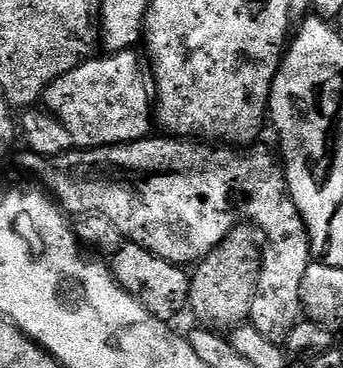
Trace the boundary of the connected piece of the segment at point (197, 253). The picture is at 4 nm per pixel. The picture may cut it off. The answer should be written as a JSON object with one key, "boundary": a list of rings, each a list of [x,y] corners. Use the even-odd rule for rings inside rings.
{"boundary":[[[146,138],[130,144],[109,144],[106,148],[87,148],[64,152],[61,156],[46,159],[34,152],[22,151],[21,164],[38,176],[40,183],[51,193],[54,200],[65,209],[70,217],[76,218],[86,212],[103,214],[119,229],[119,234],[128,243],[142,244],[151,254],[172,264],[196,265],[239,223],[239,218],[252,222],[259,229],[264,240],[261,253],[261,273],[251,302],[249,320],[263,338],[284,341],[303,311],[300,300],[300,286],[303,274],[311,263],[309,232],[303,218],[289,193],[285,181],[282,161],[272,156],[265,148],[249,146],[238,150],[233,146],[214,146],[209,142],[198,142],[193,138]],[[221,188],[229,193],[221,196]]]}

